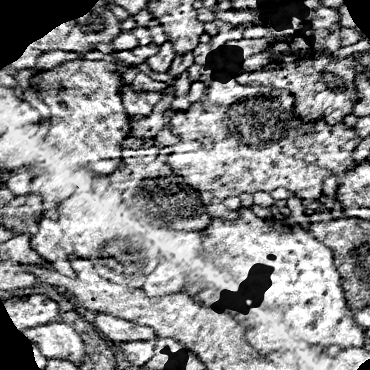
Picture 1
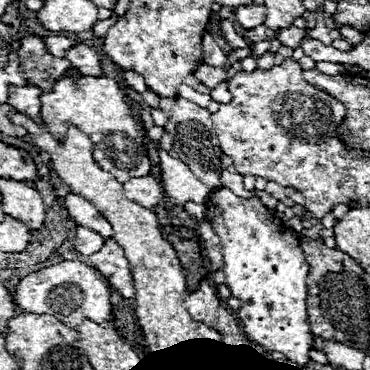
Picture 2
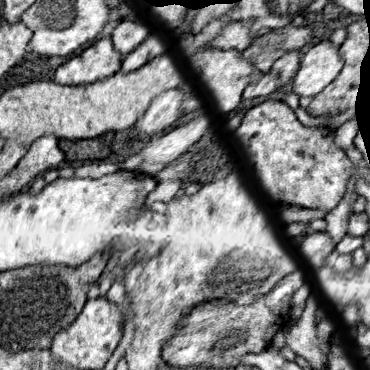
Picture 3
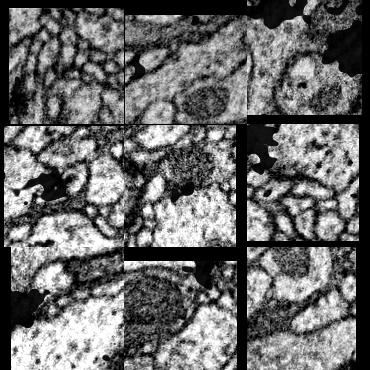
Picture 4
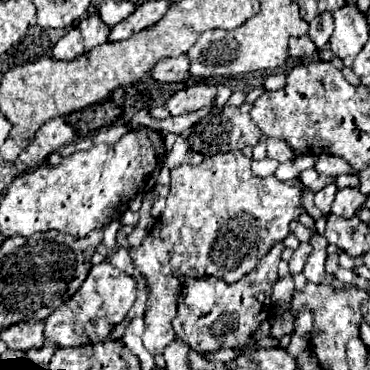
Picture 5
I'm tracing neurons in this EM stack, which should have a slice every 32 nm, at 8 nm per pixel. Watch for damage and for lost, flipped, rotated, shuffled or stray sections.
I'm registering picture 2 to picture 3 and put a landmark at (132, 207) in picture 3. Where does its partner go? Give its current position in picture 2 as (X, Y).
(253, 209)

